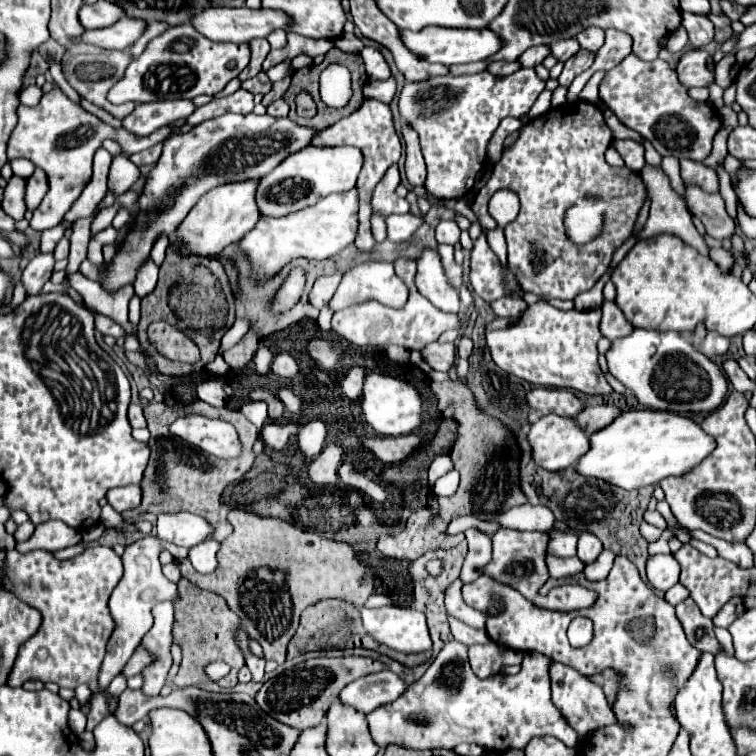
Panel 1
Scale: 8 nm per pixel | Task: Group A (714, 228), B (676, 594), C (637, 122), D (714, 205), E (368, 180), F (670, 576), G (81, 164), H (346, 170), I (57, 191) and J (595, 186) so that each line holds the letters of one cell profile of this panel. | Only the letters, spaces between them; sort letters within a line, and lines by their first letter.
A D
B
C
E
F
G I
H
J

